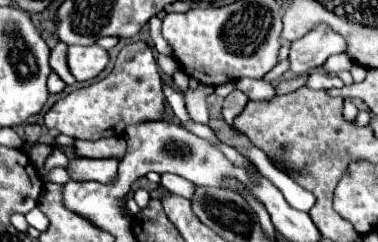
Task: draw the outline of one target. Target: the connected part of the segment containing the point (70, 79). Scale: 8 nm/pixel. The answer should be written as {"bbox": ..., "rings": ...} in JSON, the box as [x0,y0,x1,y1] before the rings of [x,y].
{"bbox":[49,43,75,85],"rings":[[[57,43],[55,49],[51,51],[49,65],[51,65],[51,69],[53,69],[53,71],[65,81],[65,85],[73,85],[73,83],[75,83],[75,77],[69,73],[69,67],[67,67],[65,55],[67,55],[67,47],[65,47],[63,43]]]}

